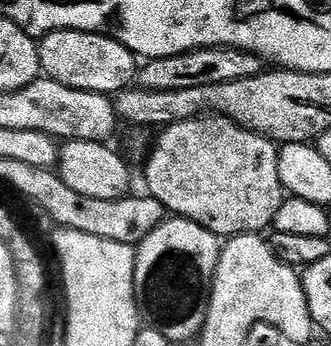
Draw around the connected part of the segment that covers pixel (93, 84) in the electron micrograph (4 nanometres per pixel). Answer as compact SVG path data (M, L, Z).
M67 30L48 31L40 36L41 69L44 78L59 81L71 89L94 91L107 96L128 88L138 74L138 60L133 52L125 48L112 34L101 34L105 33Z

